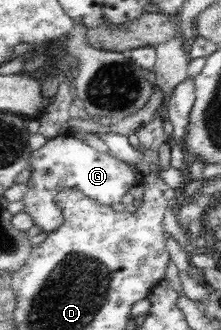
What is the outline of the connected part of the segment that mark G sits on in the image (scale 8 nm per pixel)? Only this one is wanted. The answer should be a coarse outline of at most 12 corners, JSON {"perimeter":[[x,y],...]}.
{"perimeter":[[72,133],[30,155],[21,203],[48,234],[56,195],[78,189],[112,206],[143,182],[134,166]]}

